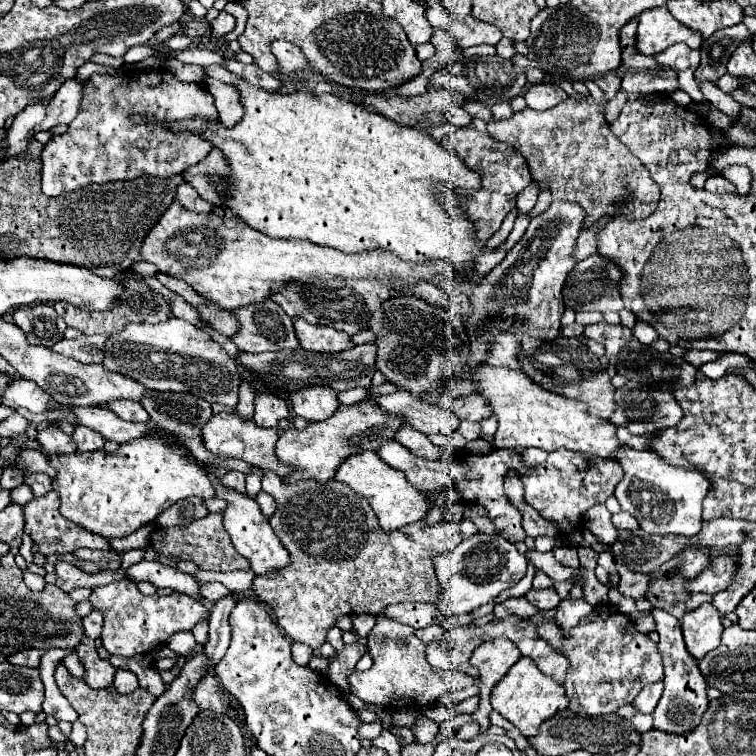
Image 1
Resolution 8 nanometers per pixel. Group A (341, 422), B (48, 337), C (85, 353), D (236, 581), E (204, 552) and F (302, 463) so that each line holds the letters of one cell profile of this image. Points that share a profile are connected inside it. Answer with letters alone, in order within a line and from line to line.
A F
B
C
D
E

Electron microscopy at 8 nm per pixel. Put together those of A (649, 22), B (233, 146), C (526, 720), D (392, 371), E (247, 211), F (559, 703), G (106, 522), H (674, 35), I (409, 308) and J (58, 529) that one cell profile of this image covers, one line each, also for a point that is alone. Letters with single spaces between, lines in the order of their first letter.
A H
B E
C F
D I
G
J

